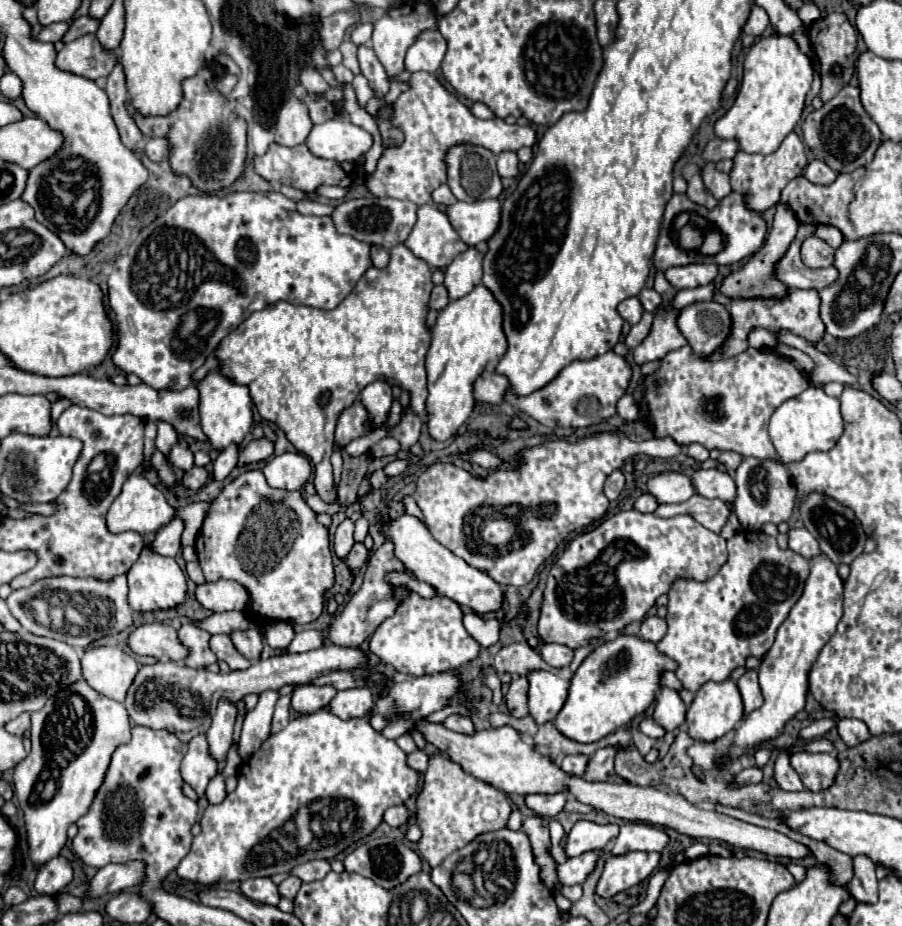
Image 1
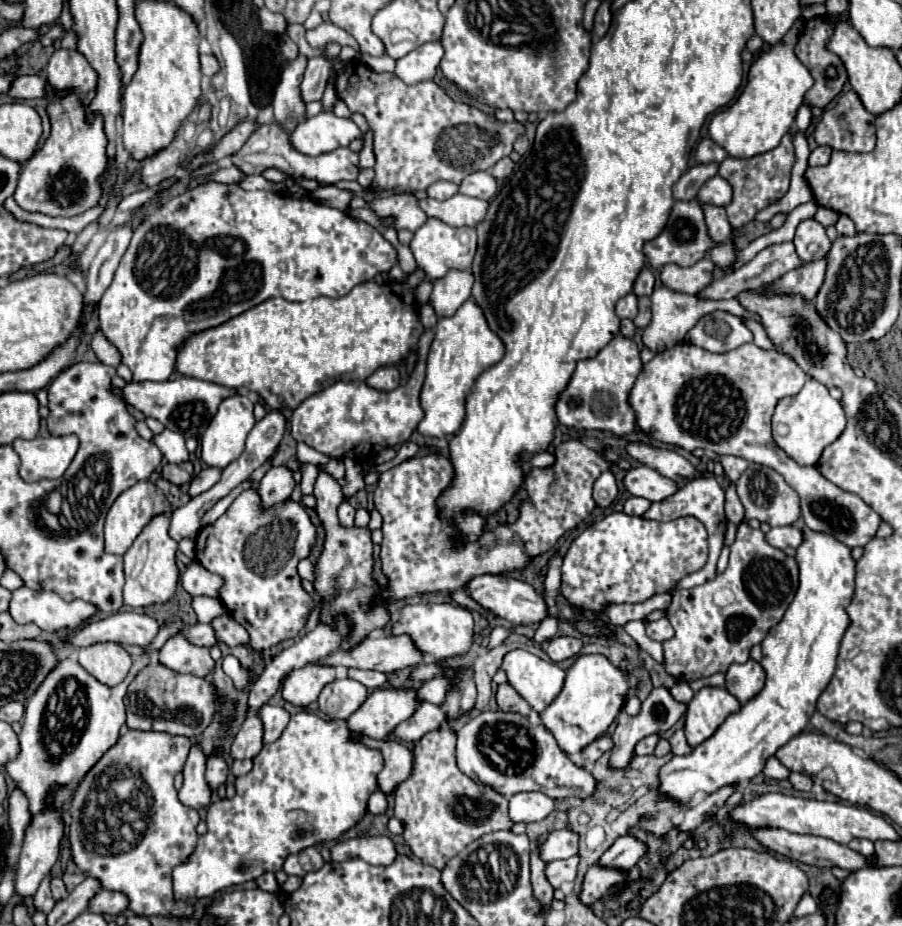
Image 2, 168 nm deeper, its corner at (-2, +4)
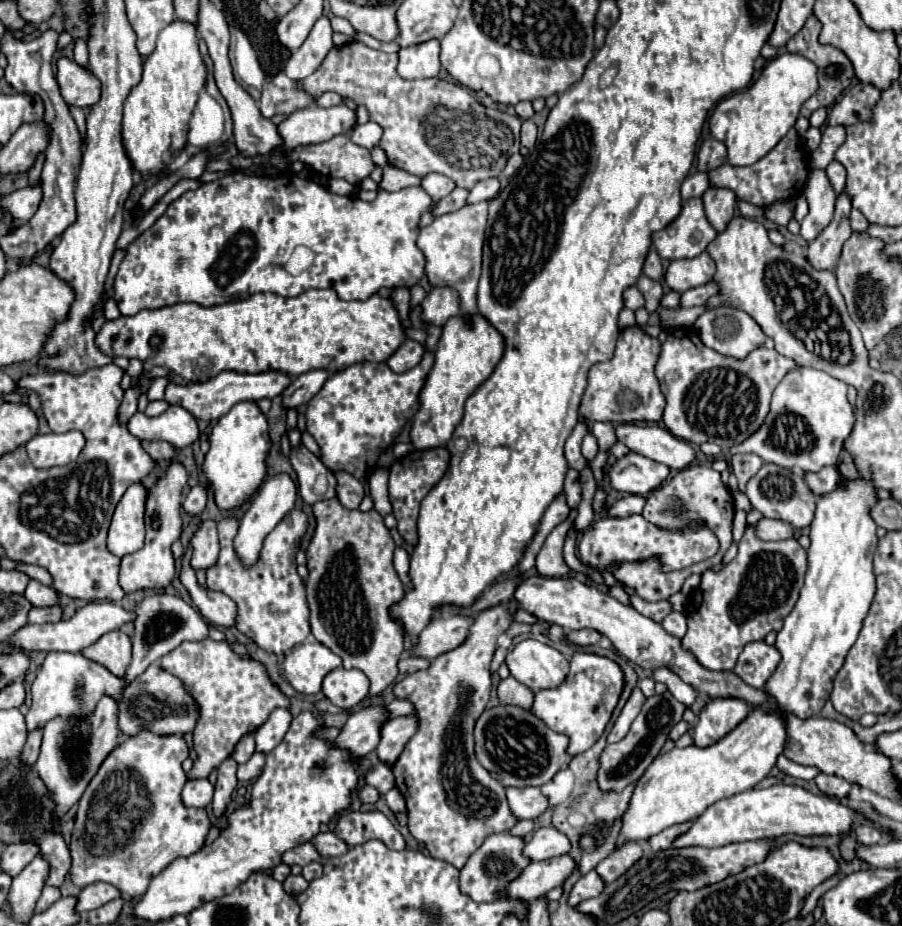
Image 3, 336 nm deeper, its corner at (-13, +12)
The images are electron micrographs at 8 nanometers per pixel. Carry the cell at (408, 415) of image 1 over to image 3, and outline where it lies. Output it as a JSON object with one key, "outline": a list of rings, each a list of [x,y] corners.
{"outline":[[[425,352],[423,360],[403,372],[395,374],[387,362],[361,362],[333,372],[325,386],[307,404],[307,430],[319,444],[319,460],[331,472],[349,472],[355,478],[367,480],[377,466],[377,458],[393,444],[419,408],[419,392],[433,366],[433,352]]]}

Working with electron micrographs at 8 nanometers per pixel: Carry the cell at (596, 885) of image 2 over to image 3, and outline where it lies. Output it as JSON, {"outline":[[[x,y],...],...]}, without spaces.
{"outline":[[[591,870],[589,874],[581,876],[575,886],[569,892],[569,906],[577,906],[579,902],[587,900],[587,898],[595,898],[597,894],[601,894],[601,890],[605,888],[605,882],[601,882],[601,878],[597,878],[597,872]]]}

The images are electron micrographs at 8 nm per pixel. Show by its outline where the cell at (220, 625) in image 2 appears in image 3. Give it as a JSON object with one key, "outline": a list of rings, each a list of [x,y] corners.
{"outline":[[[188,546],[183,554],[183,564],[181,564],[181,572],[179,572],[179,580],[185,586],[185,590],[189,592],[195,608],[201,612],[201,616],[207,622],[213,622],[215,626],[221,628],[231,628],[233,626],[233,618],[237,614],[237,608],[233,606],[233,600],[221,592],[213,592],[205,586],[201,586],[197,582],[195,570],[191,568],[189,560],[191,560],[192,548]]]}

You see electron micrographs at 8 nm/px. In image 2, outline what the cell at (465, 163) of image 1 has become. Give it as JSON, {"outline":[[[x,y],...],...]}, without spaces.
{"outline":[[[476,170],[460,182],[460,192],[480,200],[490,200],[496,194],[496,178],[488,170]]]}

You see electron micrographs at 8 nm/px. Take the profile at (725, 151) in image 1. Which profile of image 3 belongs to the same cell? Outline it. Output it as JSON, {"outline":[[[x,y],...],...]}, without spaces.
{"outline":[[[715,138],[703,140],[699,154],[697,154],[697,170],[711,172],[725,162],[725,144],[717,142]]]}

